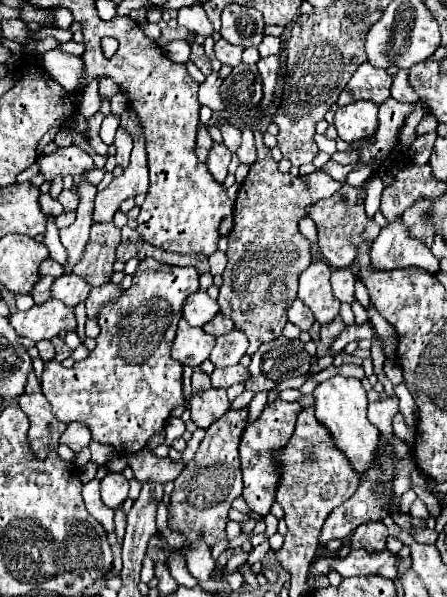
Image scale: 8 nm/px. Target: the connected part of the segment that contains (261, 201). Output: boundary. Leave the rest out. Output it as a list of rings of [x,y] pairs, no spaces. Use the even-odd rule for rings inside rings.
[[[256,130],[254,138],[258,160],[252,164],[238,190],[234,226],[228,234],[228,266],[222,274],[224,284],[218,296],[220,312],[232,316],[234,324],[248,336],[248,354],[254,354],[260,344],[282,334],[288,322],[286,310],[298,296],[298,276],[310,266],[310,242],[300,234],[298,220],[306,216],[306,206],[310,206],[310,202],[330,198],[342,186],[342,182],[330,178],[322,170],[296,178],[282,174],[262,142],[262,132]]]

